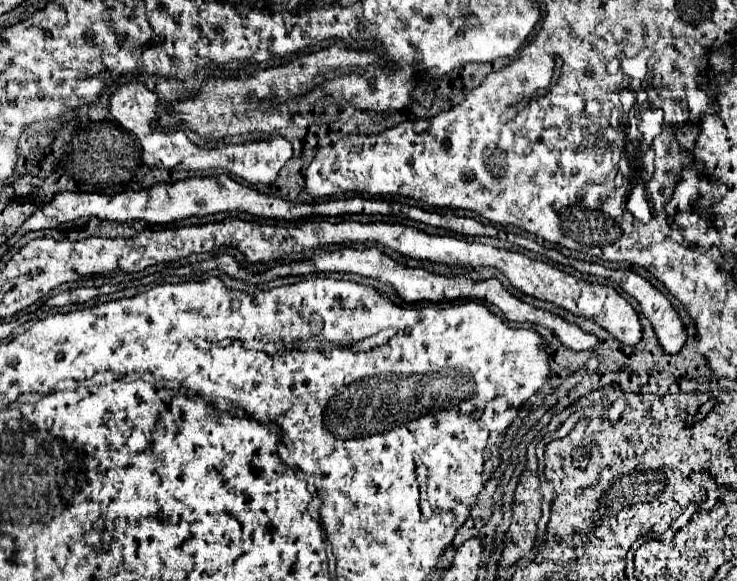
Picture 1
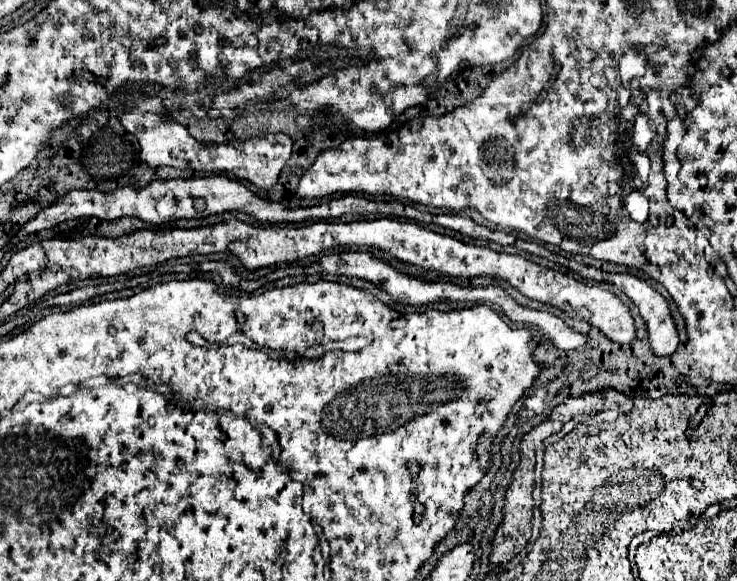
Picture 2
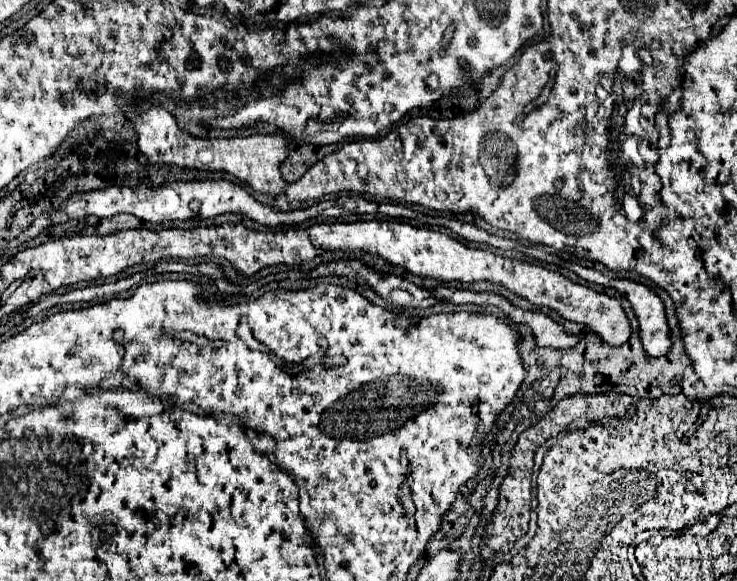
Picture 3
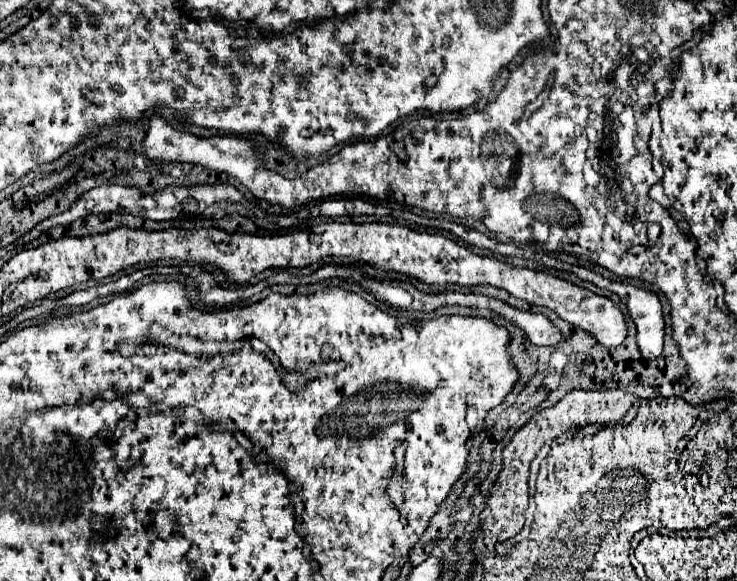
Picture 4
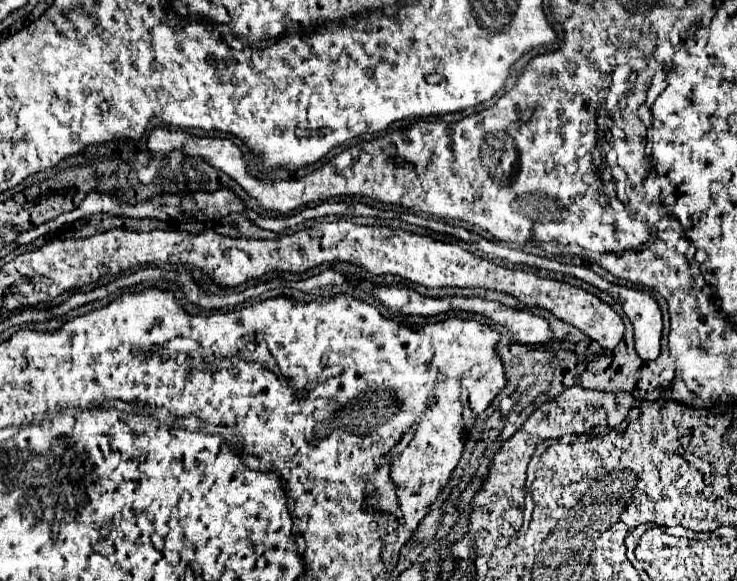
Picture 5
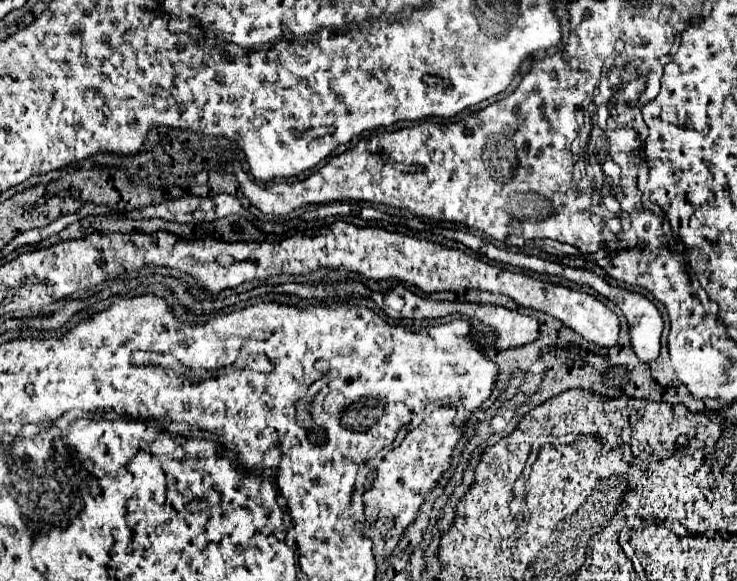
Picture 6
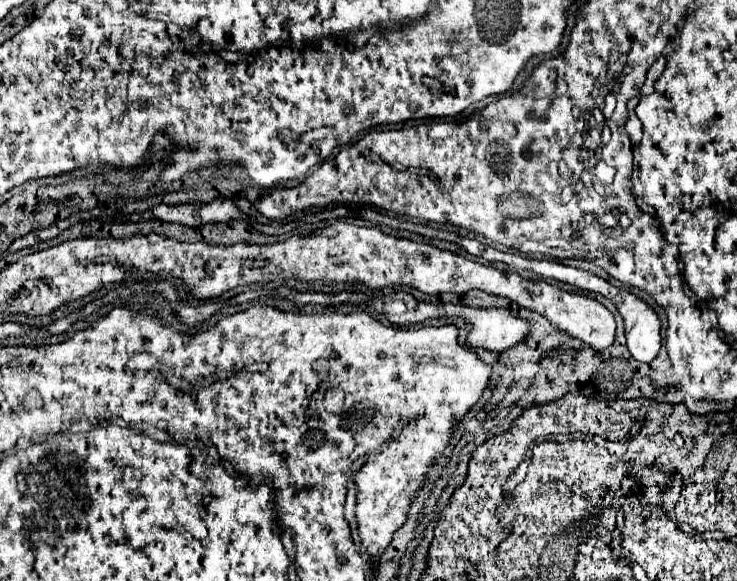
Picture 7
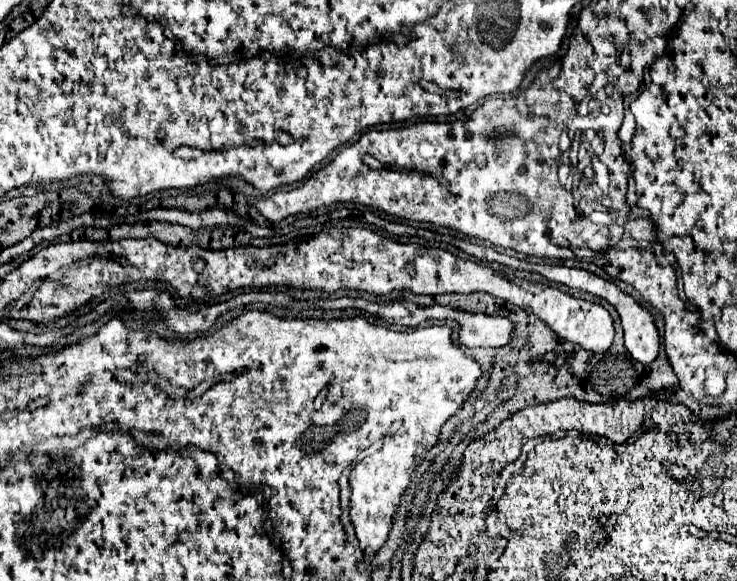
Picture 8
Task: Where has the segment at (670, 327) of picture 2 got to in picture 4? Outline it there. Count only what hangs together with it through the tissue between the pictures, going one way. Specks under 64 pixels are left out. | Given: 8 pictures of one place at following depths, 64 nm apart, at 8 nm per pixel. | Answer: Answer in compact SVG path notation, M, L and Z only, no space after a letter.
M576 266L574 268L576 276L586 280L586 282L592 282L600 288L606 288L614 294L618 294L618 298L626 304L628 312L630 312L630 318L634 320L636 328L638 328L638 334L636 334L636 342L638 342L638 348L642 352L642 358L644 360L652 360L652 358L658 358L662 354L662 346L664 346L664 318L662 318L662 306L660 306L660 300L656 294L648 292L648 290L642 290L642 288L636 288L632 284L626 284L626 282L612 282L612 280L606 280L602 278L600 274L588 270L588 268L580 268Z

